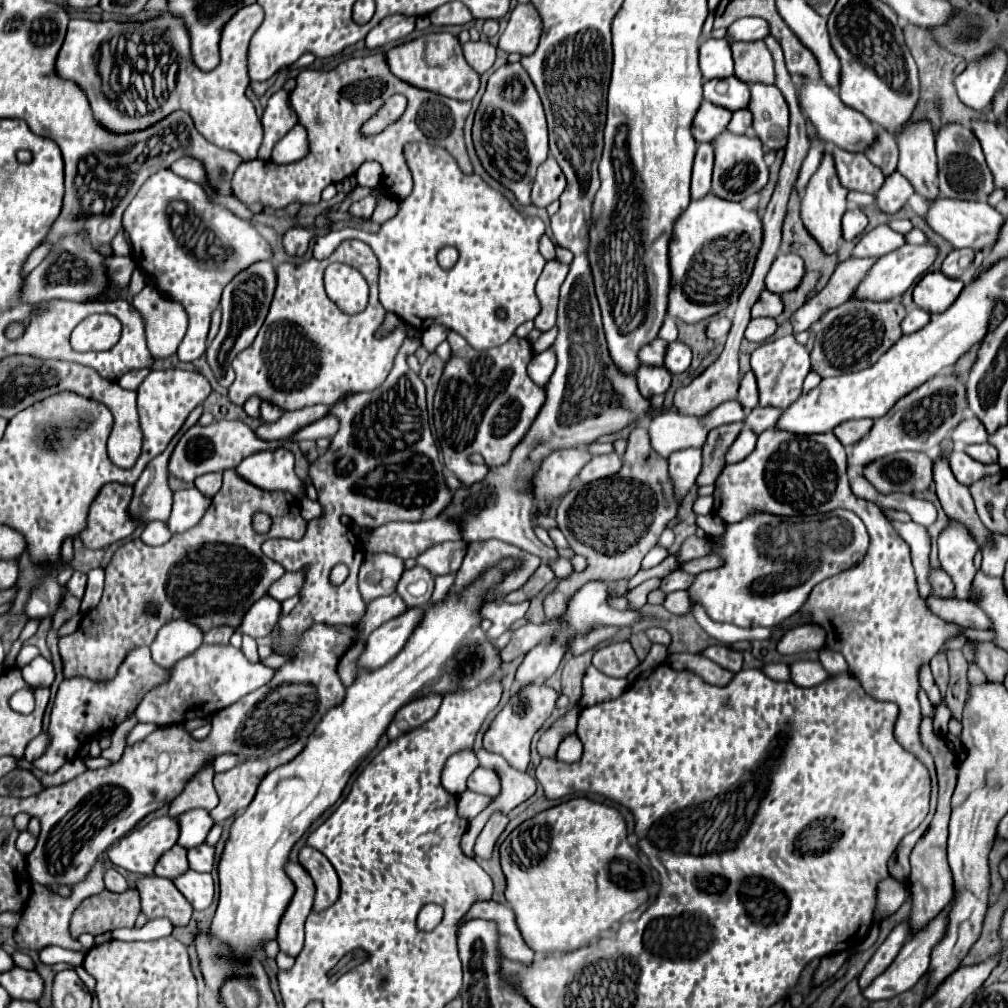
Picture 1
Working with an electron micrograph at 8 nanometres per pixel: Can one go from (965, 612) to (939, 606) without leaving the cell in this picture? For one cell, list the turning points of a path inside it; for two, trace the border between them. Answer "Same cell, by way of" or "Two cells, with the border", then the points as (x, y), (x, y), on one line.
Same cell, by way of (952, 609)

